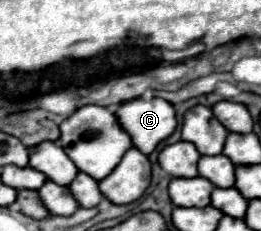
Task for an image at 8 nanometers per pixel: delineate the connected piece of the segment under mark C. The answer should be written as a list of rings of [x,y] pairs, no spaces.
[[[135,98],[123,102],[115,114],[121,126],[131,134],[133,146],[143,154],[151,154],[157,144],[169,138],[177,128],[175,108],[163,98]]]

